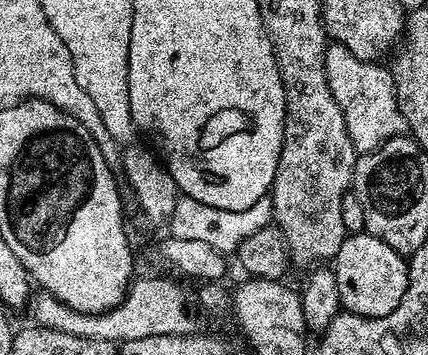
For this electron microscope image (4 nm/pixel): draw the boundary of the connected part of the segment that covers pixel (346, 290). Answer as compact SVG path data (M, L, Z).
M368 232L354 233L345 236L342 247L336 252L334 258L334 272L338 283L340 304L347 312L356 313L359 317L385 317L402 303L402 295L406 295L408 286L408 261L394 247L382 243Z

